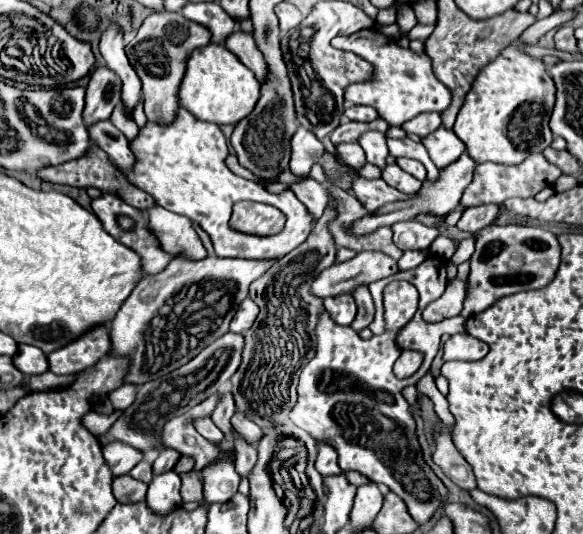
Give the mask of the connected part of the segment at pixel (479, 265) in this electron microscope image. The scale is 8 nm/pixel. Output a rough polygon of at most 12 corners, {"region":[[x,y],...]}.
{"region":[[528,225],[474,233],[462,315],[548,285],[554,233]]}

